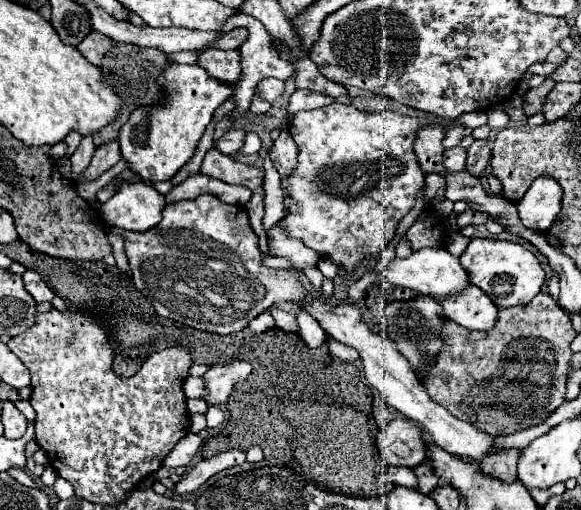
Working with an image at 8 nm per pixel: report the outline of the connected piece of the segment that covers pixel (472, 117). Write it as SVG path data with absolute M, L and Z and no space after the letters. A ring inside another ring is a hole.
M476 110L476 112L464 112L458 116L458 122L462 122L468 128L478 128L482 124L486 124L486 114Z

